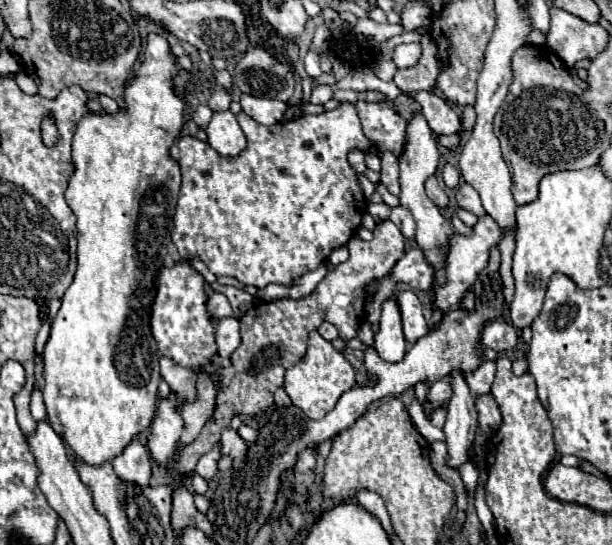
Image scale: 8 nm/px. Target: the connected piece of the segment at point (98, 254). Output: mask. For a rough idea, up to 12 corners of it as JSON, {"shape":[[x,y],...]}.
{"shape":[[164,37],[128,111],[84,117],[78,271],[44,347],[52,429],[90,465],[156,411],[150,329],[186,103]]}

